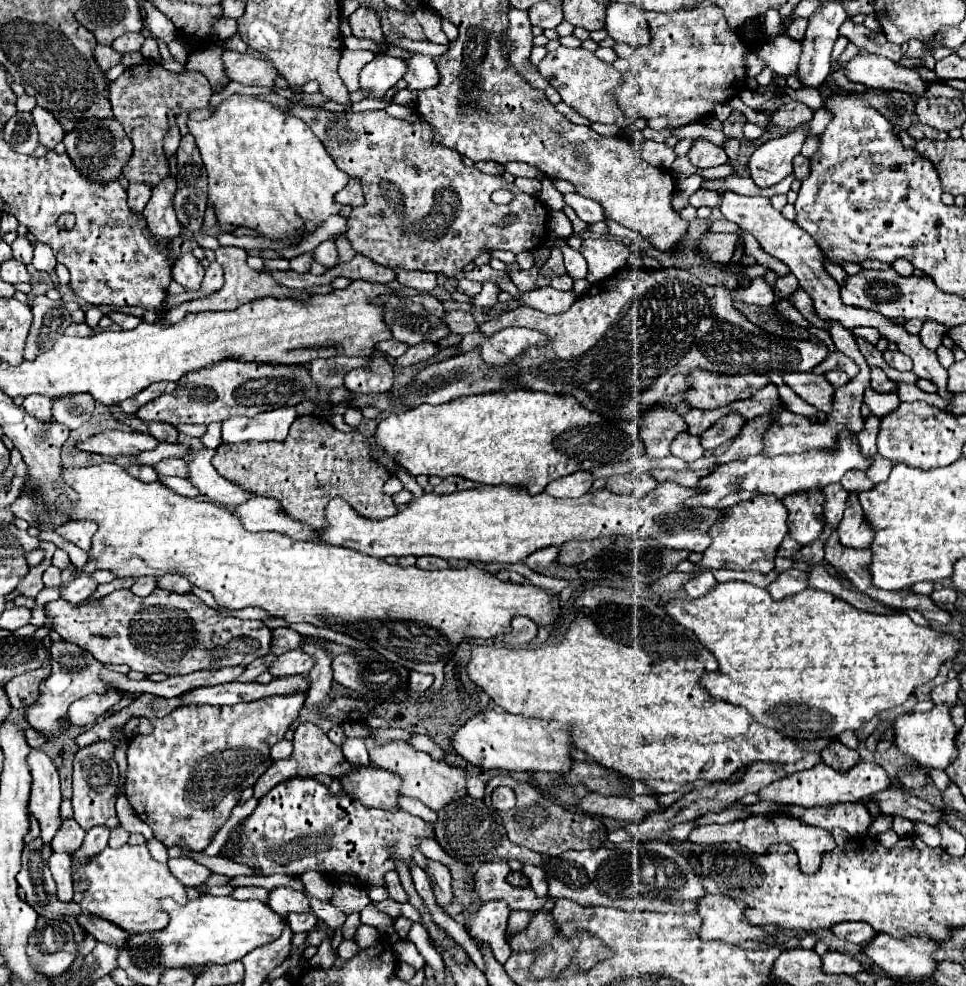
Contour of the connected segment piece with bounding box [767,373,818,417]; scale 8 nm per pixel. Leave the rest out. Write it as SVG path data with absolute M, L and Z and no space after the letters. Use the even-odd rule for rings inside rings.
M767 373L767 376L771 382L779 387L780 399L789 411L807 417L816 415L818 412L817 409L796 395L794 391L784 383L781 374Z

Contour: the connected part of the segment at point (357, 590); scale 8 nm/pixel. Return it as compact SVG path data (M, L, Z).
M101 463L81 469L63 469L65 483L77 491L79 501L69 507L61 499L61 511L69 511L75 521L91 519L99 525L91 539L89 563L75 571L75 577L91 577L97 569L107 569L115 577L161 577L167 573L183 575L193 585L213 593L215 601L227 609L261 607L273 617L283 617L289 623L307 621L315 627L329 627L333 631L349 633L353 639L367 643L393 663L407 669L435 675L433 687L443 683L445 661L453 655L463 639L491 639L511 631L513 617L529 617L539 627L555 625L563 609L551 607L553 595L535 585L519 585L499 581L495 575L473 565L465 569L421 571L419 567L389 565L377 557L361 555L347 547L327 545L323 541L293 541L281 533L249 533L243 529L237 515L221 505L177 495L163 483L143 483L131 477L115 463Z

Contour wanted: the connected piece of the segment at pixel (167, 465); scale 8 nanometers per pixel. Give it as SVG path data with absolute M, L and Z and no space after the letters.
M163 459L155 465L155 471L159 475L175 475L175 477L187 477L189 469L187 469L187 461L185 459Z

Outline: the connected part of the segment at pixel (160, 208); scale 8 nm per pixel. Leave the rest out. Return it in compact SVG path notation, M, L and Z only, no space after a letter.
M173 177L165 179L153 189L153 195L143 211L143 217L147 221L147 229L157 239L157 243L169 243L173 237L179 235L181 225L175 217L171 199L177 191L177 183Z

